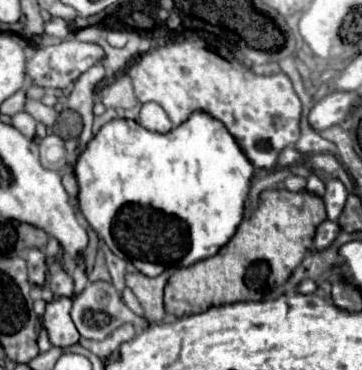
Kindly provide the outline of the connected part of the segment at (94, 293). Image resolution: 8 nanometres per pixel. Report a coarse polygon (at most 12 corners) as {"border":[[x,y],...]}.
{"border":[[89,283],[71,319],[85,339],[105,339],[133,311],[113,283]]}

